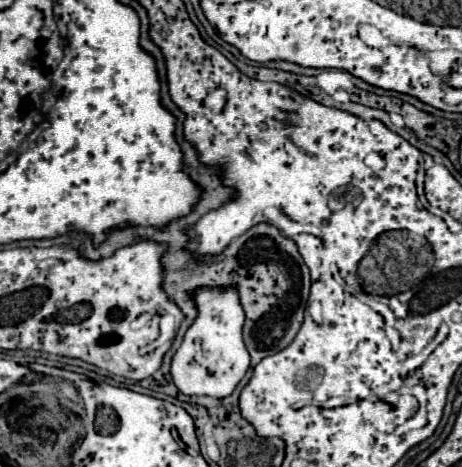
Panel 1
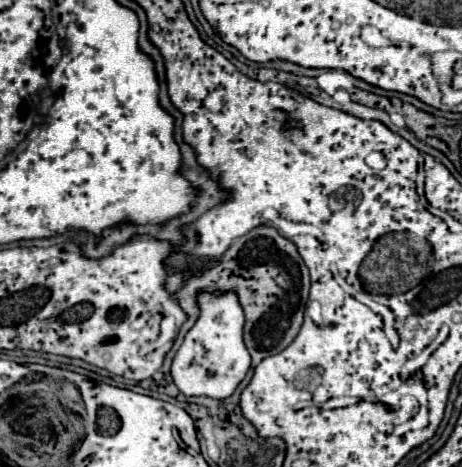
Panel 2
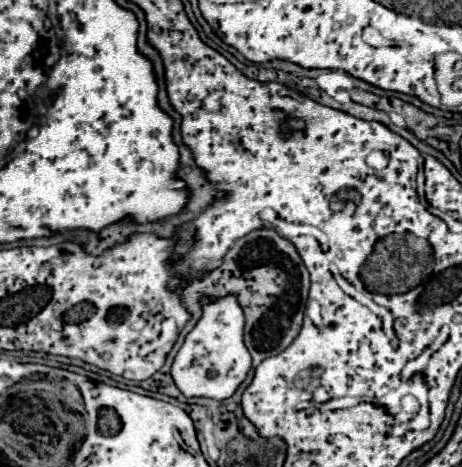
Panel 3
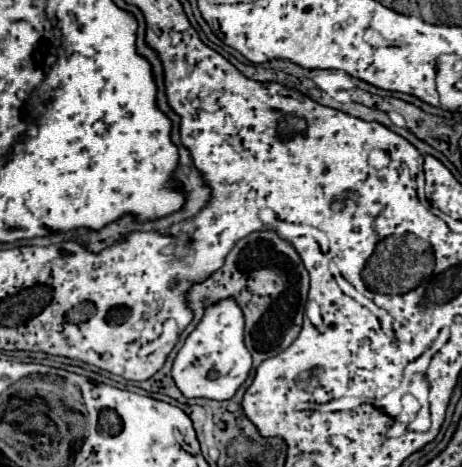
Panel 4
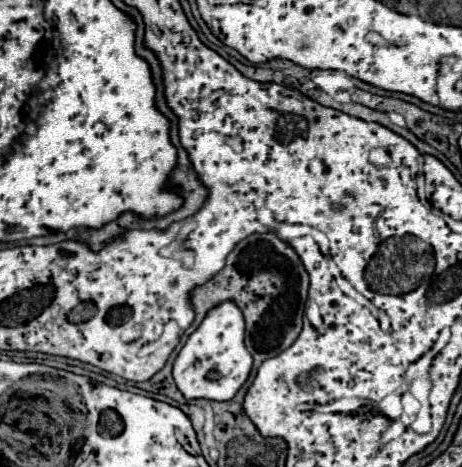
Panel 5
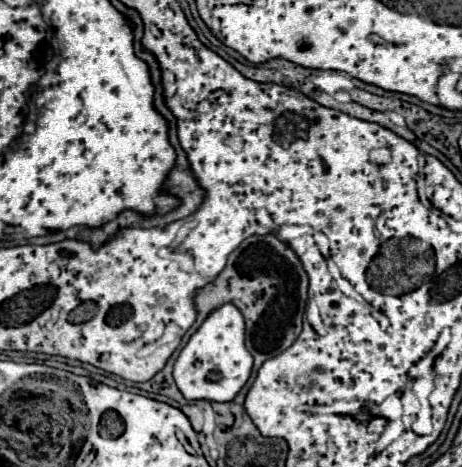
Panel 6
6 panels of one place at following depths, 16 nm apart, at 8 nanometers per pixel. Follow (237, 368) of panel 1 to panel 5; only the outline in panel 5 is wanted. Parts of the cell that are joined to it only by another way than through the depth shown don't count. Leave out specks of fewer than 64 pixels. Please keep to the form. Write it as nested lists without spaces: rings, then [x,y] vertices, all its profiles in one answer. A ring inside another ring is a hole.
[[[226,300],[210,308],[200,326],[188,336],[174,360],[172,376],[184,398],[208,398],[224,402],[238,392],[250,370],[252,356],[244,346],[244,316],[234,300]]]

